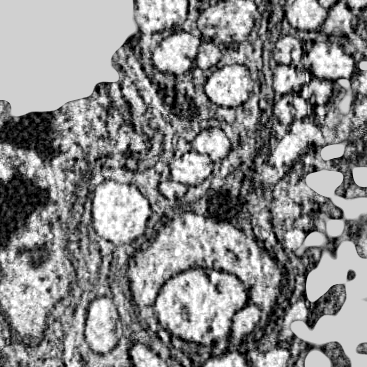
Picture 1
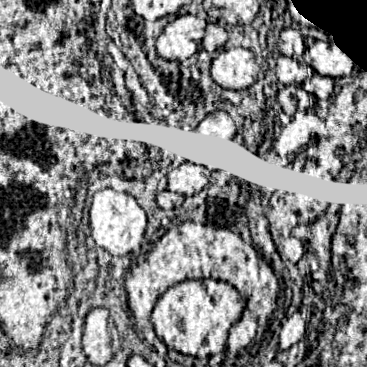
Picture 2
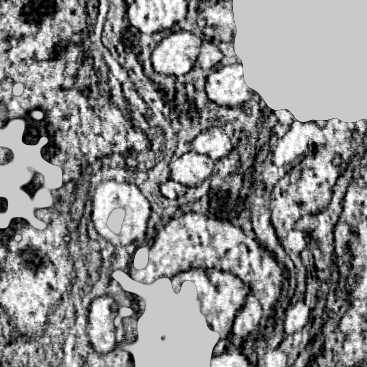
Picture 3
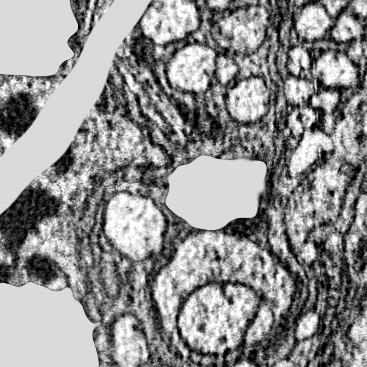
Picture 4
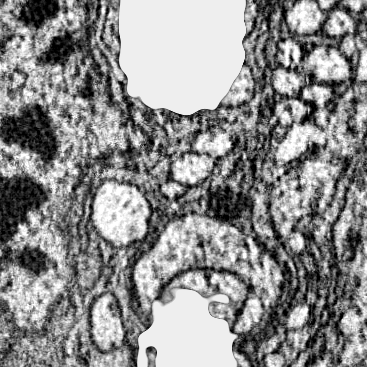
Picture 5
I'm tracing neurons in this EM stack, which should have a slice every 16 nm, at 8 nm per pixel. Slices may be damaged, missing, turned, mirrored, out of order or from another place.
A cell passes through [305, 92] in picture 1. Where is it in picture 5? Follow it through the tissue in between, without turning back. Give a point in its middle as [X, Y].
[318, 95]

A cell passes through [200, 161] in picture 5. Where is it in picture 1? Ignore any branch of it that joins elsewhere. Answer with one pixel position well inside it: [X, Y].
[192, 169]

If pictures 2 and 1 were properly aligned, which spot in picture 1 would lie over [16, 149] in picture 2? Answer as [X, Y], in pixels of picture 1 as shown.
[20, 138]

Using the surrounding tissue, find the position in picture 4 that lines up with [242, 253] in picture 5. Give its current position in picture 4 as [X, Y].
[257, 266]

